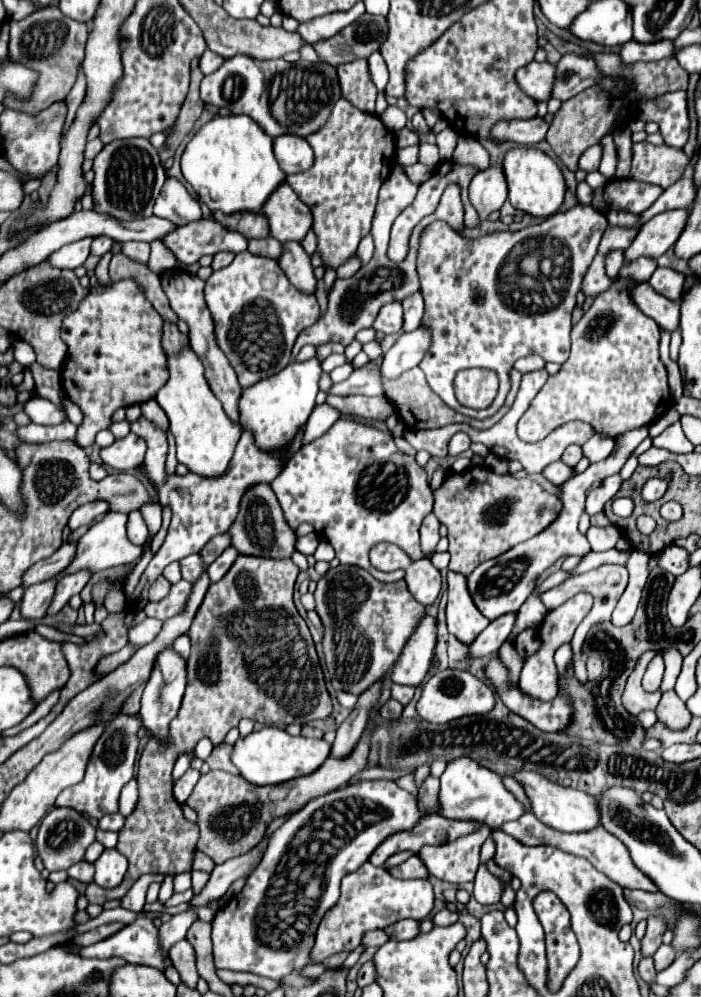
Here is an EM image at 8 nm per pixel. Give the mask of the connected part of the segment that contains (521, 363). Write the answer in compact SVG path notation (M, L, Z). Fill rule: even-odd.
M528 355L528 357L522 357L514 363L514 369L518 369L522 375L524 373L530 373L530 371L538 371L538 369L544 369L544 361L542 357L538 355Z

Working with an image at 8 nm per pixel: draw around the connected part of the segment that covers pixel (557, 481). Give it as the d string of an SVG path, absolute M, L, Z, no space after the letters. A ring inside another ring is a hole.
M556 461L556 463L546 465L544 471L542 471L542 475L544 475L550 483L554 483L554 485L562 485L562 483L572 475L572 467L564 465L562 461Z

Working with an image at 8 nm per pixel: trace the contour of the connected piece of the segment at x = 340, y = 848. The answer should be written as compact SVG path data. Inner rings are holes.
M356 781L356 783L350 783L346 785L344 789L338 789L334 793L328 793L328 795L322 795L314 801L310 801L304 809L300 809L298 813L290 815L270 837L270 843L268 843L268 849L262 857L262 863L252 871L252 875L248 877L248 883L244 885L244 889L232 897L228 901L226 907L222 907L216 917L211 923L212 931L212 955L214 958L214 967L216 969L230 969L230 971L248 971L248 973L254 973L254 975L260 975L260 977L268 977L268 979L282 979L286 977L286 961L310 961L310 951L314 947L314 937L316 937L316 929L322 921L322 917L326 915L328 909L332 909L336 903L338 903L338 897L340 897L340 881L344 875L348 873L354 873L362 863L366 863L370 859L370 855L374 853L374 849L386 841L390 835L394 833L400 833L400 831L410 831L414 829L414 825L418 825L418 821L426 815L426 811L420 811L417 805L417 797L406 792L398 787L395 781ZM266 899L268 899L268 937L266 937Z

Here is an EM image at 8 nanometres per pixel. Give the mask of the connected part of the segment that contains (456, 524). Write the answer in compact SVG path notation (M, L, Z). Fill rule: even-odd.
M474 467L464 473L450 473L442 487L434 493L434 515L440 519L442 525L448 529L448 541L450 541L450 565L448 569L458 571L462 575L472 573L480 563L498 557L512 549L518 543L524 543L526 539L542 533L546 527L550 527L552 521L556 521L558 513L562 511L562 501L556 495L546 493L536 481L524 477L516 479L512 475L496 475L488 467Z

